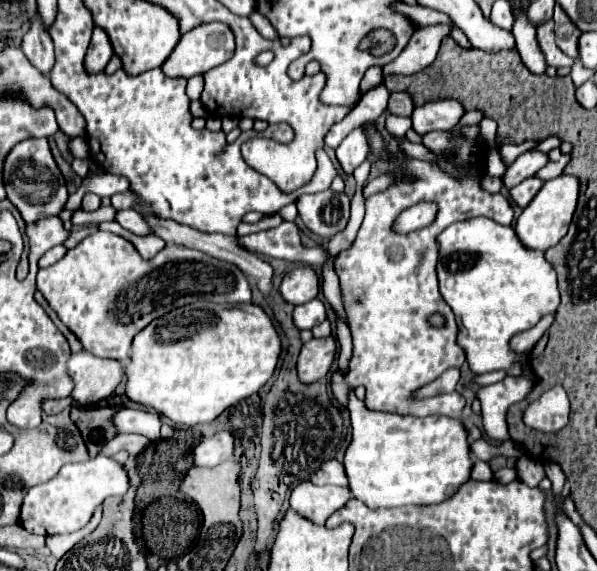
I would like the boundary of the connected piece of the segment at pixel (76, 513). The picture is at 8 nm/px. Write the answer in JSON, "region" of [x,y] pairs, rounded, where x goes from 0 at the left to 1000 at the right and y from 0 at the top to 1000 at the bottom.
{"region":[[[164,797],[147,811],[117,811],[107,814],[90,839],[47,856],[34,895],[34,919],[60,937],[124,933],[151,912],[157,891],[171,884],[178,870],[188,867],[201,870],[211,860],[214,860],[214,832],[208,818],[188,807],[184,800]]]}

